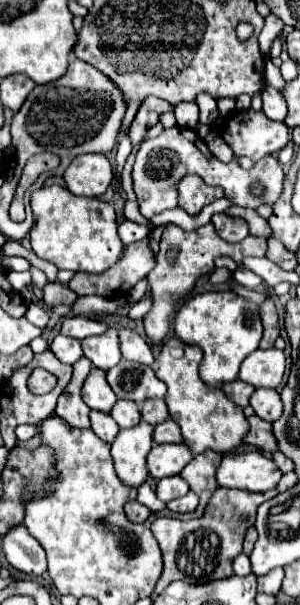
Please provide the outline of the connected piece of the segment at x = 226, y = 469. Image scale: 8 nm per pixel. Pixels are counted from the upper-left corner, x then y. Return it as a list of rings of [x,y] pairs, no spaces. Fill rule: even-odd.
[[[261,452],[225,454],[217,468],[217,482],[223,488],[269,492],[281,480],[281,470]]]

